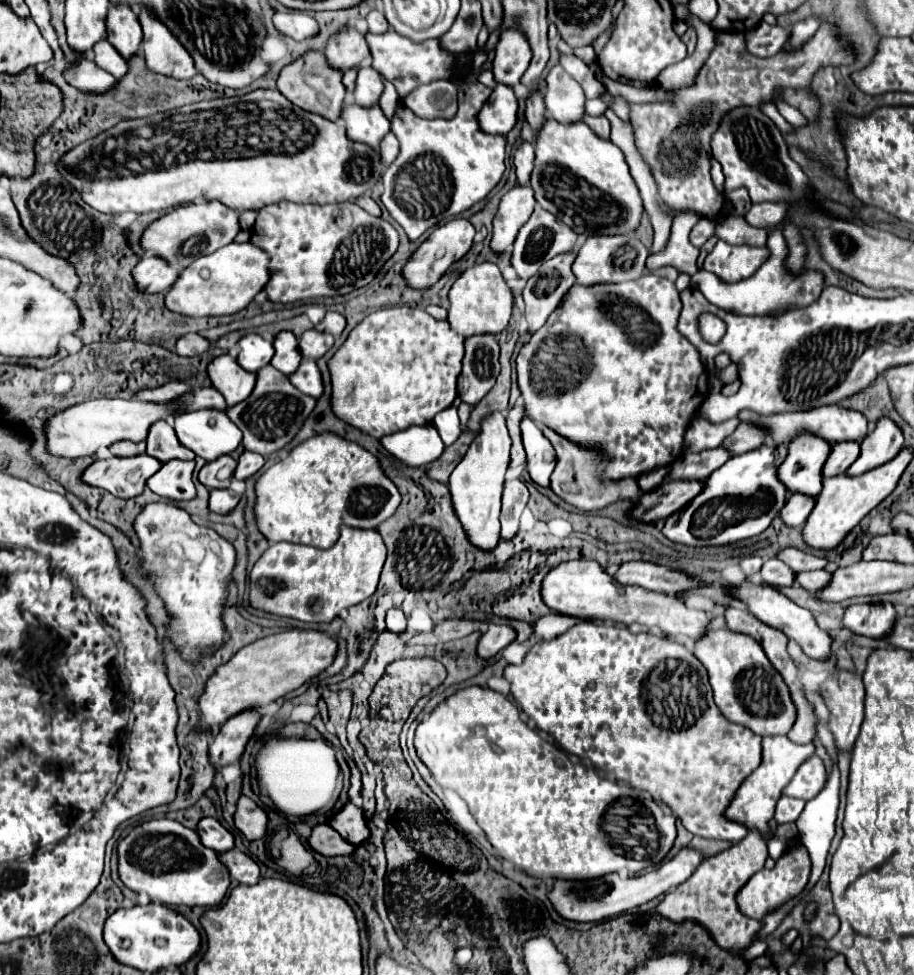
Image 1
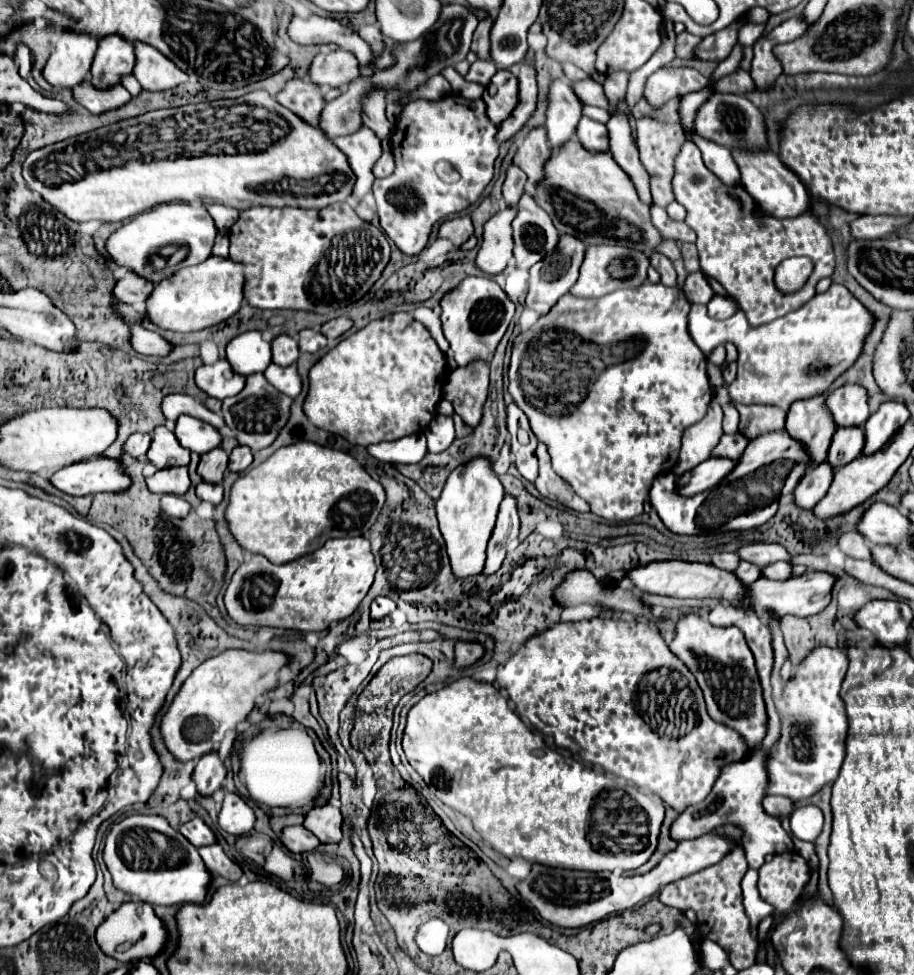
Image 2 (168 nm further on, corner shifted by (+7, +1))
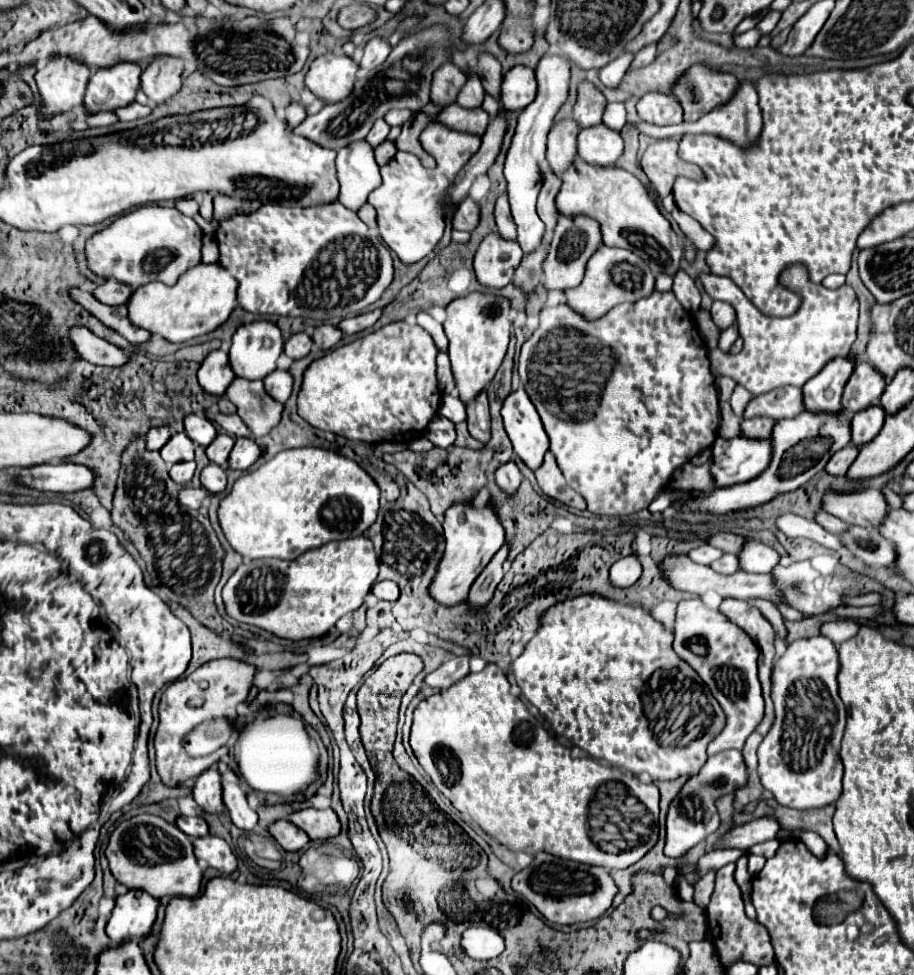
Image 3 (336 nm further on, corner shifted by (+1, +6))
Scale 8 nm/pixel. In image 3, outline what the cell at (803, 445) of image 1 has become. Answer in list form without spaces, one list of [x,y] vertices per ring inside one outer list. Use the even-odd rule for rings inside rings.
[[[852,356],[830,360],[814,378],[810,378],[802,392],[804,392],[804,406],[810,412],[840,412],[840,396],[842,390],[854,370],[856,362]]]

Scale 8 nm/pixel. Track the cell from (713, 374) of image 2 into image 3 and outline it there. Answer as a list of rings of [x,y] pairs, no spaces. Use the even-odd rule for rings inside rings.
[[[794,386],[776,388],[774,392],[756,396],[744,410],[744,418],[770,416],[774,420],[794,418],[802,412],[802,390]]]

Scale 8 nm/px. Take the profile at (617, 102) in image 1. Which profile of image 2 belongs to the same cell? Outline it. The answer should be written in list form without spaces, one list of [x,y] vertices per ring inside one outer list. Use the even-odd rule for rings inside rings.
[[[616,71],[616,73],[606,77],[602,87],[604,87],[604,93],[606,93],[610,105],[618,107],[618,103],[624,99],[626,83],[628,83],[628,73],[624,73],[624,71]]]

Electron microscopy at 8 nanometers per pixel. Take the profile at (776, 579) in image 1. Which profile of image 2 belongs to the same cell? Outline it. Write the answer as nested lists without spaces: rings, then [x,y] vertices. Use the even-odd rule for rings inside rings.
[[[740,561],[740,567],[736,569],[736,575],[744,581],[744,583],[752,583],[756,581],[756,577],[762,577],[760,575],[760,567],[758,565],[752,565],[748,561]]]

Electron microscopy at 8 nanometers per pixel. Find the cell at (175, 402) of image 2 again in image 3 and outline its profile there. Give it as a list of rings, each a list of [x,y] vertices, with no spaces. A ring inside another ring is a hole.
[[[206,414],[210,420],[216,420],[230,436],[234,438],[252,438],[250,436],[250,428],[246,428],[246,424],[240,420],[238,414],[226,416],[226,414]]]

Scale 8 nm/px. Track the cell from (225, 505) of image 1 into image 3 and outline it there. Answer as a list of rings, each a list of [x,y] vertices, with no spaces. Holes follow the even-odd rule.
[[[208,464],[202,474],[200,474],[200,480],[202,480],[202,486],[216,494],[216,492],[222,492],[226,488],[226,470],[220,468],[218,464]]]

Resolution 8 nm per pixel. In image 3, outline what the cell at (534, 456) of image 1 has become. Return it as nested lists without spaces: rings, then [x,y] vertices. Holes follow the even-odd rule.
[[[518,388],[506,396],[502,404],[502,420],[514,452],[530,470],[536,470],[542,464],[550,442],[546,438],[546,430],[542,428],[542,420],[524,388]]]

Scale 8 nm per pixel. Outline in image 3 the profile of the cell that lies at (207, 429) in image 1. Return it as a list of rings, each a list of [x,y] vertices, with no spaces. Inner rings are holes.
[[[190,414],[190,416],[186,416],[186,434],[196,442],[196,444],[200,444],[200,446],[208,446],[214,438],[216,438],[216,428],[214,428],[214,424],[206,418],[206,416],[202,416],[202,414]]]

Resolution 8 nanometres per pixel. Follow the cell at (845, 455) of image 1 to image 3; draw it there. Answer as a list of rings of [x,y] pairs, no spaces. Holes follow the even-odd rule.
[[[870,406],[862,412],[858,412],[852,418],[852,444],[854,446],[864,446],[870,440],[874,440],[874,436],[882,430],[884,424],[884,408],[882,406]]]

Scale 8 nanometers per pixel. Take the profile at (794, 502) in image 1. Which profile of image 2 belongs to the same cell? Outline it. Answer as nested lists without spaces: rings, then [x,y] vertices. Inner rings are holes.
[[[828,461],[808,469],[808,473],[800,479],[800,485],[794,489],[794,503],[800,509],[812,509],[826,495],[832,475],[834,469],[828,465]]]

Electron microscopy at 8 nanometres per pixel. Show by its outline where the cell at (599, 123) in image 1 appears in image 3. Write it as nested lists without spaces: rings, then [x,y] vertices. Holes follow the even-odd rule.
[[[604,124],[582,128],[578,134],[578,156],[586,164],[614,166],[616,160],[622,156],[622,150],[622,136]]]

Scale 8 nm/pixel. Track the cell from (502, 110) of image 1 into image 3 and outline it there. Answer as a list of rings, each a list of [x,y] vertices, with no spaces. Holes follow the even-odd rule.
[[[514,66],[504,74],[502,104],[508,110],[522,110],[536,98],[536,74],[532,68]]]

